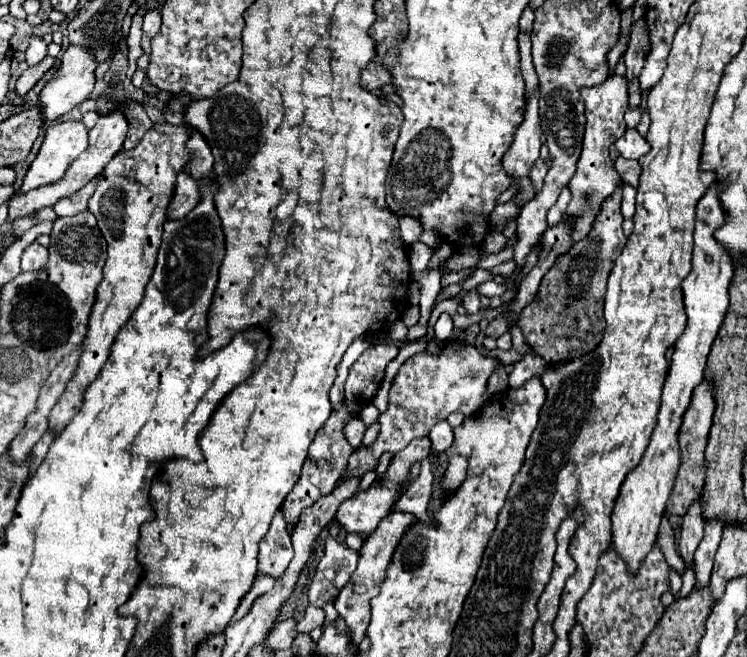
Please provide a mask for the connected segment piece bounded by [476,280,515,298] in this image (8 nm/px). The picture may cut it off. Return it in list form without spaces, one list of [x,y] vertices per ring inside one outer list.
[[[490,280],[478,285],[476,290],[481,296],[492,298],[495,296],[501,296],[505,291],[511,289],[514,285],[515,283],[510,283],[505,286],[496,283],[494,280]]]

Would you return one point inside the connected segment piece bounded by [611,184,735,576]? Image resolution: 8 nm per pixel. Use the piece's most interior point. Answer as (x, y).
(639, 508)

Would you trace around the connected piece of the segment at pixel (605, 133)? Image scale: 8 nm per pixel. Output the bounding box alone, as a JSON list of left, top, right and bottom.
[565,74,629,242]

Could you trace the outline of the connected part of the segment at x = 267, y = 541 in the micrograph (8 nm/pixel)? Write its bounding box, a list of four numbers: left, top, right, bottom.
[259,510,291,578]

